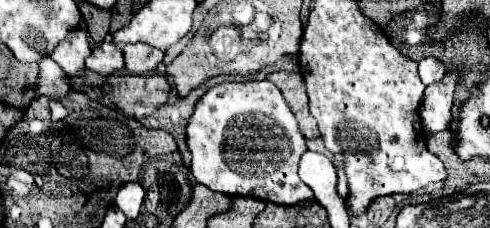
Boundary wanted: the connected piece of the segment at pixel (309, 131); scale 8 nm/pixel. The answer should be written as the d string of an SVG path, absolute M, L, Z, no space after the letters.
M274 72L274 74L268 74L268 80L272 80L284 94L286 104L290 106L292 114L300 124L300 132L306 138L316 138L318 128L316 128L316 120L308 112L308 96L306 96L306 86L302 76L290 74L290 72Z

